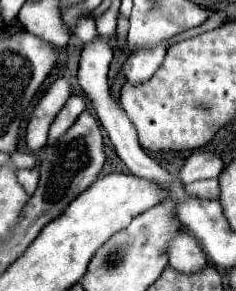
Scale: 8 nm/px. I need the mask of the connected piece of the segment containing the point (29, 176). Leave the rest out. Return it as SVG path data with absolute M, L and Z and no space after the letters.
M31 168L31 170L17 170L17 180L19 184L27 190L27 194L31 196L39 184L39 170L37 168Z

